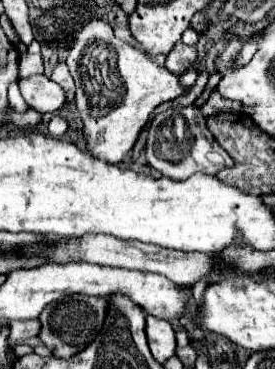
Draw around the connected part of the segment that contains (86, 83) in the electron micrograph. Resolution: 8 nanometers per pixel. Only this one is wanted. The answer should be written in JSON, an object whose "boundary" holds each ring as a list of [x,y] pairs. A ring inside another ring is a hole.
{"boundary":[[[90,19],[76,37],[66,65],[76,83],[76,109],[82,119],[86,151],[94,159],[120,165],[132,151],[138,133],[146,125],[150,113],[164,101],[176,99],[188,89],[178,85],[178,77],[159,66],[141,51],[118,39],[112,27],[100,19]],[[116,47],[116,61],[114,61]]]}

